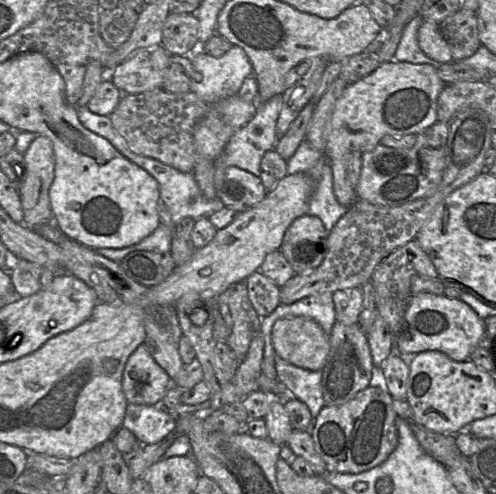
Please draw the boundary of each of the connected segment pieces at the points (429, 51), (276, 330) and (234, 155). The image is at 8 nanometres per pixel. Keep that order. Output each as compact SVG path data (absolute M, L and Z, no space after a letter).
M423 20L417 33L417 40L423 53L441 64L452 62L452 55L448 44L443 38L439 23Z
M311 318L278 319L272 327L271 340L276 355L294 366L318 371L327 363L329 336Z
M281 95L257 103L253 118L237 130L220 156L223 166L235 166L255 176L260 176L260 163L268 150L275 148L278 140L277 119L282 106Z

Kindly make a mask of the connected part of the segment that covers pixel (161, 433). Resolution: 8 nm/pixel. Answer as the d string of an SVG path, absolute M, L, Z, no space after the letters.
M128 403L122 426L131 431L141 445L160 442L175 430L176 416L160 406Z

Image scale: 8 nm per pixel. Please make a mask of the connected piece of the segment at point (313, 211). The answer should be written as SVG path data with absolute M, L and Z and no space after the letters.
M305 139L286 163L287 174L304 173L312 180L314 189L307 214L320 218L325 229L330 232L348 208L335 197L333 172L328 158Z

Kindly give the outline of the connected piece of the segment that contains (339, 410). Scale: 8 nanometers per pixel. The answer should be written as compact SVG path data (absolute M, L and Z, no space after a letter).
M369 385L349 402L321 409L311 435L328 473L358 474L378 466L389 457L398 444L397 414L392 402L392 396L383 385Z

